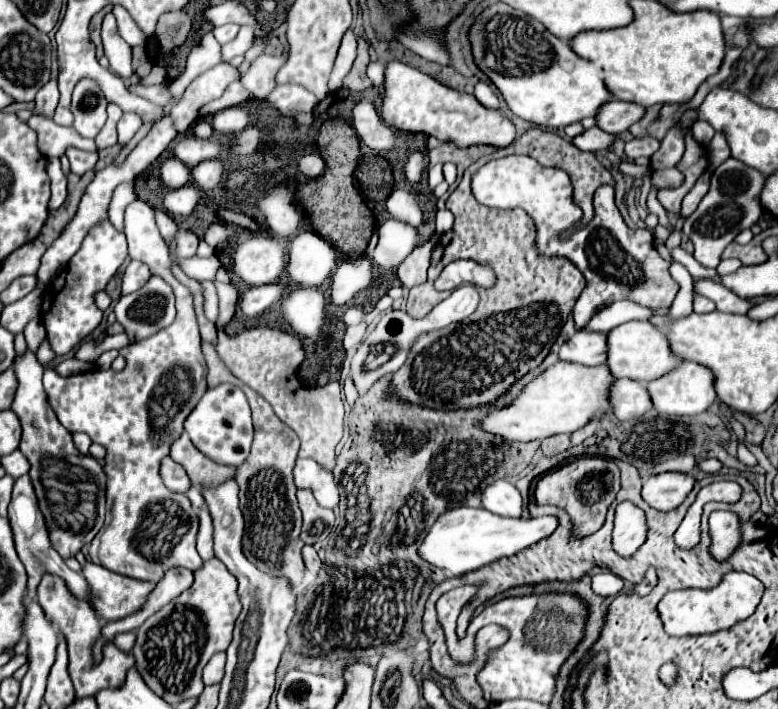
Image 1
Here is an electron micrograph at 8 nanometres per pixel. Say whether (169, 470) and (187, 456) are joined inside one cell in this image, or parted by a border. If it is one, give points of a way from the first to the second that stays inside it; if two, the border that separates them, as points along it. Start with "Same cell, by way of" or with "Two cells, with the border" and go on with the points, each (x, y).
Two cells, with the border (169, 455), (172, 460), (182, 464), (186, 469), (191, 484)

